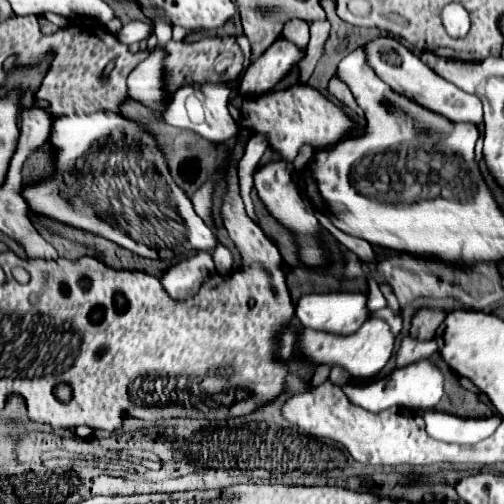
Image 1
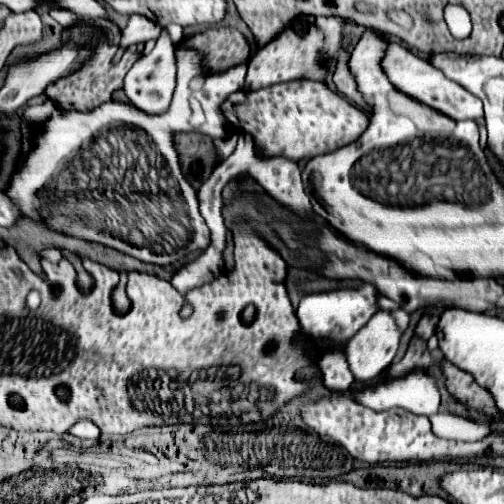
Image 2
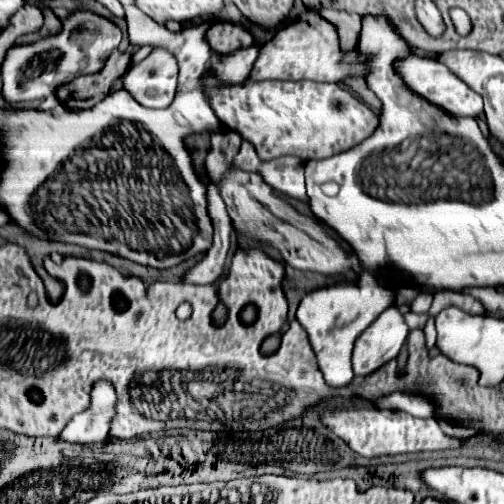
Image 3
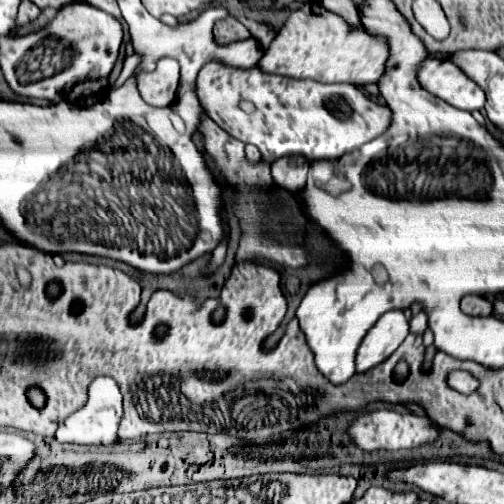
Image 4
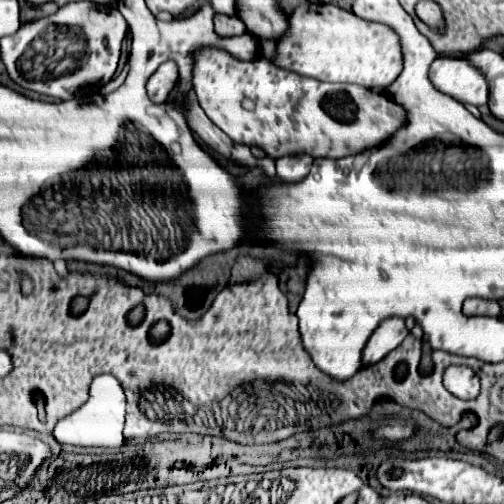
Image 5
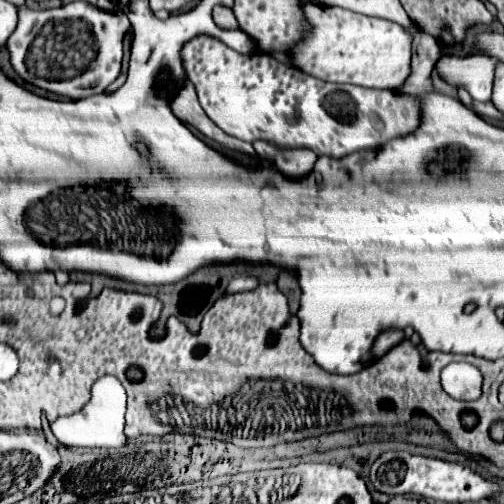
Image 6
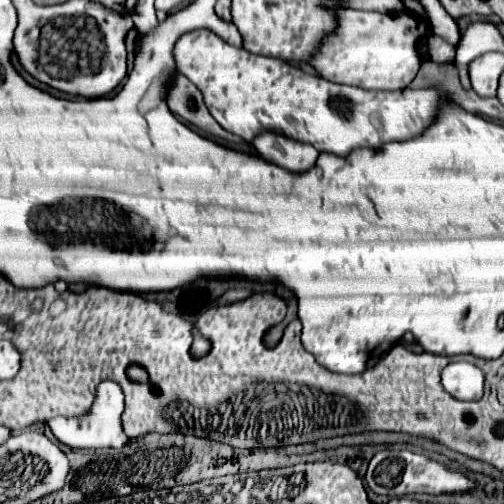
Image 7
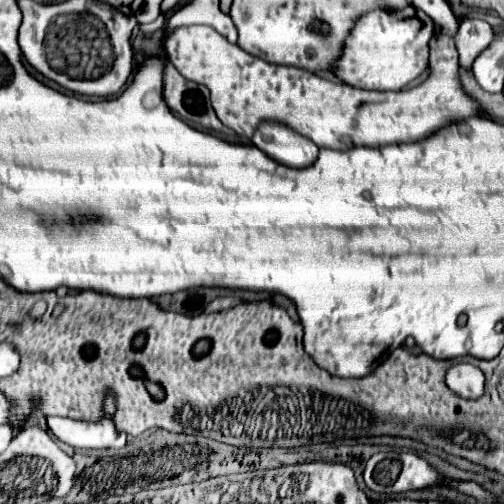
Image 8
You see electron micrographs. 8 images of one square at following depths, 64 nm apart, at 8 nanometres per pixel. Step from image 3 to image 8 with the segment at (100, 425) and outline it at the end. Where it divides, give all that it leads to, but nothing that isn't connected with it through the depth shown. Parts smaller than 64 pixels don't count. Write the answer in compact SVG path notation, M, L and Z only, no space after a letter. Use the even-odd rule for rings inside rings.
M114 400L104 404L106 416L100 422L80 422L62 416L48 416L50 432L64 444L74 448L122 448L126 444L126 436L118 438L118 430L112 422Z

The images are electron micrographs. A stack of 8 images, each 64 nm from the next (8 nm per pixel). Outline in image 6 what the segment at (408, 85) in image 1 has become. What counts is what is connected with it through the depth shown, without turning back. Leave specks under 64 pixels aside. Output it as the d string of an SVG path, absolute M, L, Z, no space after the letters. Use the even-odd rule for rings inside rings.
M442 56L438 60L438 72L452 86L464 86L474 100L488 102L492 96L494 70L500 60L494 56Z

